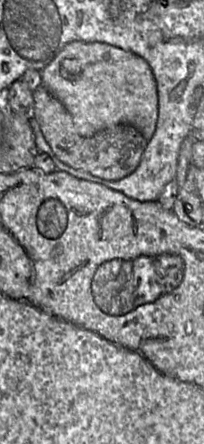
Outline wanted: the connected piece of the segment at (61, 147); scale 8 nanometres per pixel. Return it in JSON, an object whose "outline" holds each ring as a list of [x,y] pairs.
{"outline":[[[44,86],[33,91],[33,99],[34,118],[54,156],[61,162],[109,181],[121,180],[137,169],[148,142],[136,128],[119,124],[84,138],[76,131],[71,114]]]}

